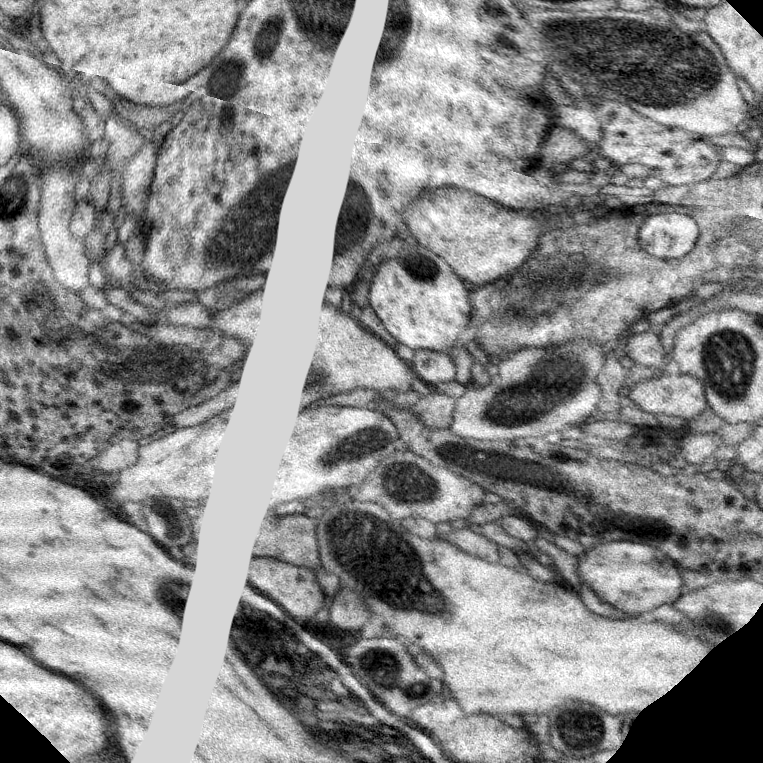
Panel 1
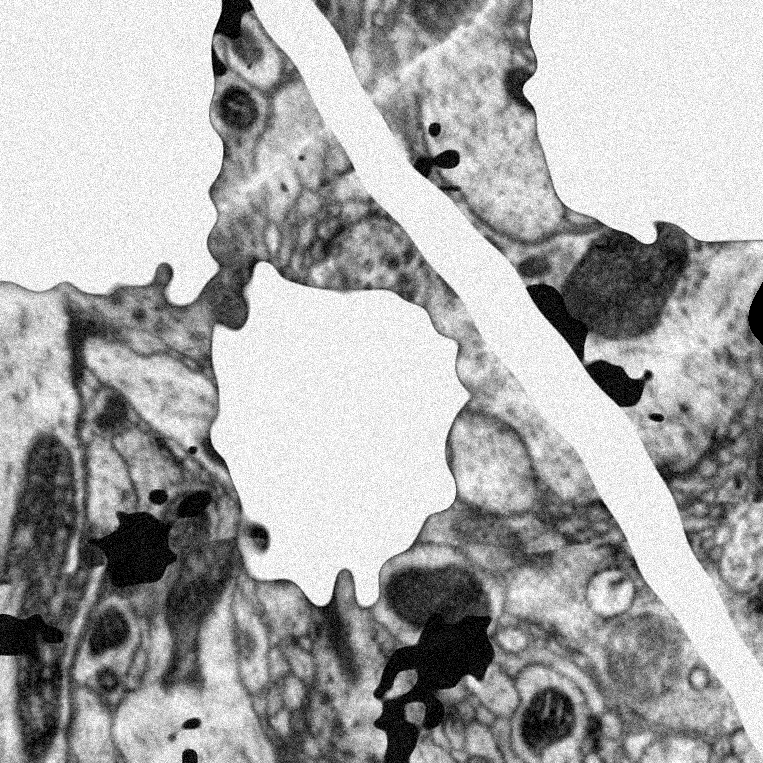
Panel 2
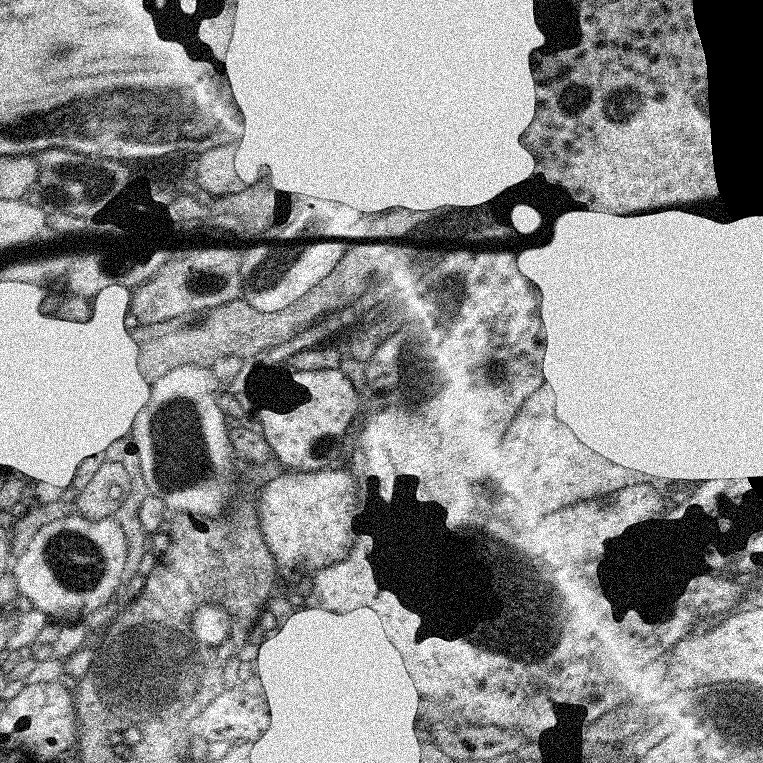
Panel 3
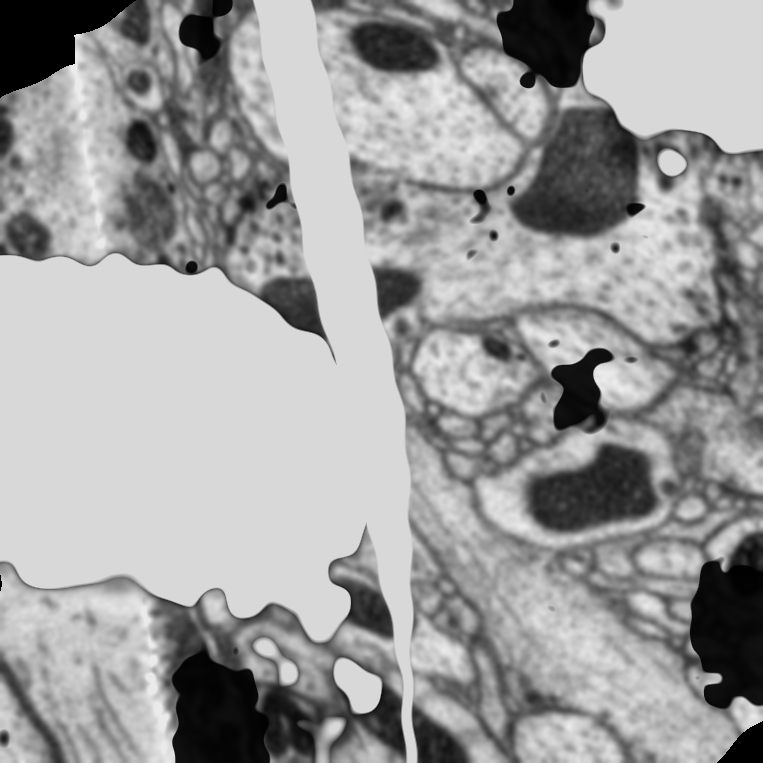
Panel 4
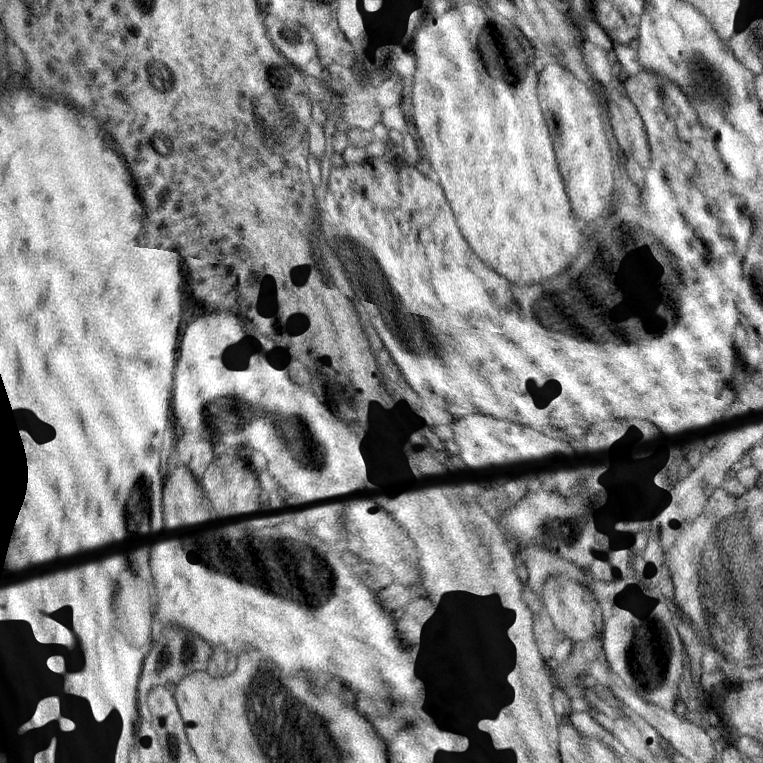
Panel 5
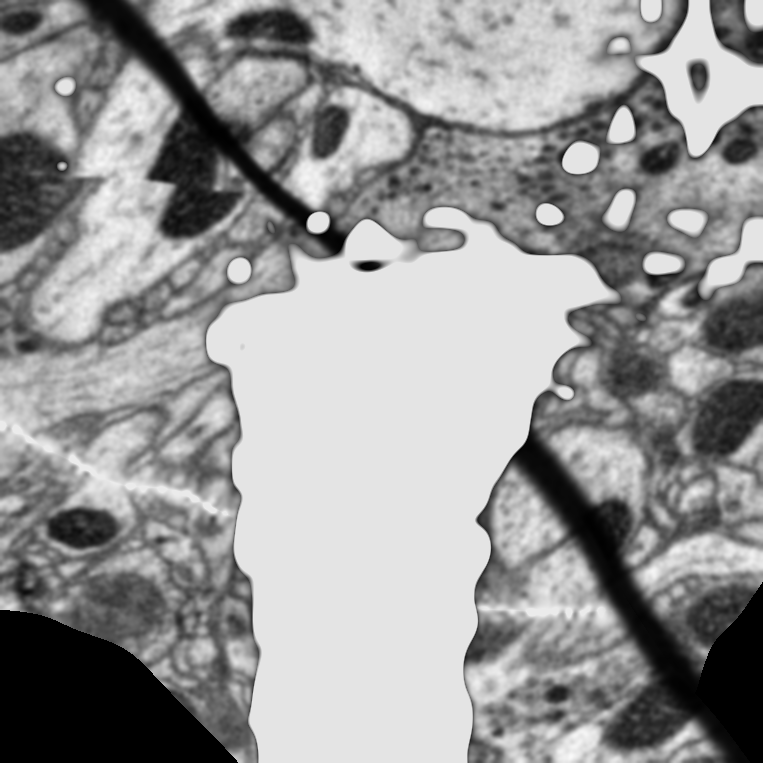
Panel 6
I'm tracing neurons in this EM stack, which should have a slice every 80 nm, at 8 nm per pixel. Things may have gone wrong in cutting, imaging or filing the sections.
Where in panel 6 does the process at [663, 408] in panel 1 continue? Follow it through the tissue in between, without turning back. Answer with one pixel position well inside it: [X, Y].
[113, 447]

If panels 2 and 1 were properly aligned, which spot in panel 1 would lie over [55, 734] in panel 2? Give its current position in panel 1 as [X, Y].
[433, 762]

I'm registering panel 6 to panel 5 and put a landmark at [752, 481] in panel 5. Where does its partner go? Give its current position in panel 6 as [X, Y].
[187, 628]

